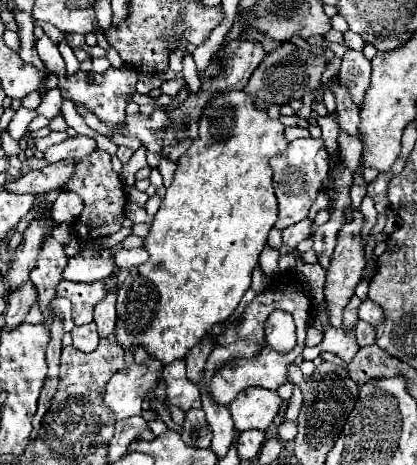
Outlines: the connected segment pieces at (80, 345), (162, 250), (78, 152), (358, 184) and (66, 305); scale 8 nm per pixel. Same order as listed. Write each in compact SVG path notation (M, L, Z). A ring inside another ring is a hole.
M92 321L92 323L88 323L88 325L80 325L80 327L74 327L72 329L72 345L76 347L76 349L80 349L80 351L92 351L92 349L96 349L96 345L98 345L98 331L96 331L96 323Z
M244 89L216 93L212 97L198 119L198 139L192 141L188 155L180 157L174 181L166 189L150 233L146 235L144 249L150 253L150 259L132 269L118 289L118 321L114 333L124 349L144 347L166 365L184 359L212 325L232 315L252 283L252 269L258 265L258 255L278 217L270 159L284 153L286 147L284 125L268 117L266 109L258 109L256 101Z
M76 135L76 137L68 137L58 145L52 145L44 151L44 159L48 163L56 163L62 159L82 159L88 153L92 153L96 149L96 141L84 135Z
M354 173L354 181L352 181L352 187L350 187L350 197L352 197L352 207L358 209L364 195L366 195L366 181L364 181L364 175L362 173Z
M56 299L52 303L52 311L54 315L62 315L62 321L64 321L64 331L70 331L74 327L74 321L72 321L72 303L68 299Z

